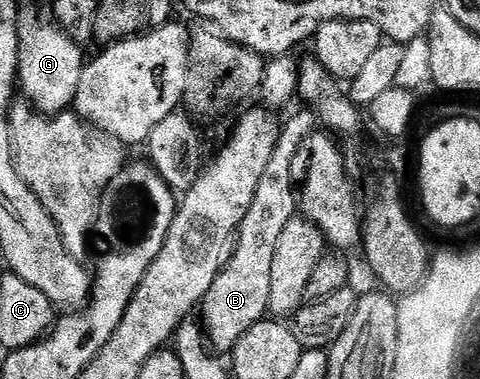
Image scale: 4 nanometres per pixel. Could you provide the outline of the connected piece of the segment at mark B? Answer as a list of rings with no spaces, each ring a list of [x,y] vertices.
[[[305,111],[295,113],[286,124],[284,121],[280,125],[281,133],[275,154],[271,154],[271,162],[267,162],[267,170],[255,189],[255,199],[251,201],[251,207],[247,209],[241,227],[237,229],[235,247],[228,253],[225,263],[221,265],[221,272],[215,282],[211,282],[211,290],[207,290],[199,305],[200,323],[204,327],[208,343],[218,353],[232,353],[239,338],[243,338],[243,334],[251,330],[251,326],[266,319],[269,312],[271,261],[275,259],[275,245],[287,222],[294,220],[299,212],[299,196],[295,184],[293,188],[293,159],[297,156],[297,148],[304,149],[309,137],[319,128],[317,113]]]

